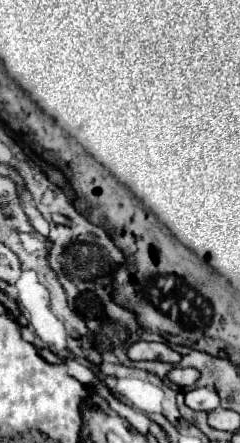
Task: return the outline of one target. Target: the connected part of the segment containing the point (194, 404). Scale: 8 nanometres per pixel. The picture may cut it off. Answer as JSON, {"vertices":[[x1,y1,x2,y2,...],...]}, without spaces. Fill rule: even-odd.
{"vertices":[[191,388,185,394,185,404,191,410,205,410,211,412,219,408,219,396,213,388]]}

